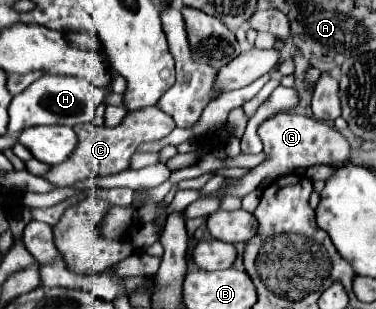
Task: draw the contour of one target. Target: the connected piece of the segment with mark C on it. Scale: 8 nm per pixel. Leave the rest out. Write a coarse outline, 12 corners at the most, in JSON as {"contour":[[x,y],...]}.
{"contour":[[159,108],[77,124],[79,146],[43,178],[55,188],[129,170],[143,142],[176,127]]}

